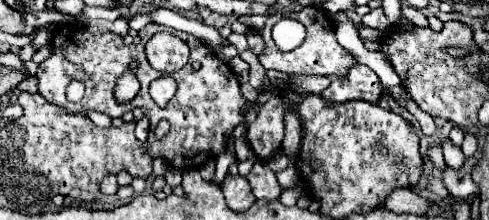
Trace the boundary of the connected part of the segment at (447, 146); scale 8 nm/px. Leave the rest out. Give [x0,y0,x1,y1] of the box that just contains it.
[442,141,464,169]

